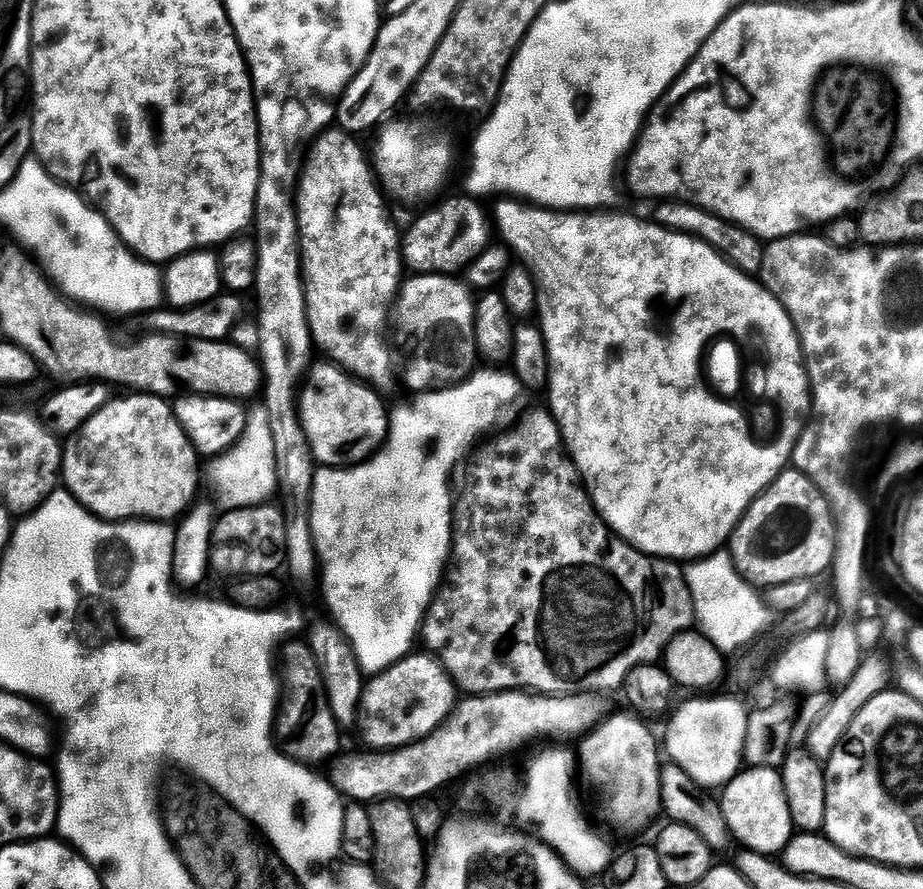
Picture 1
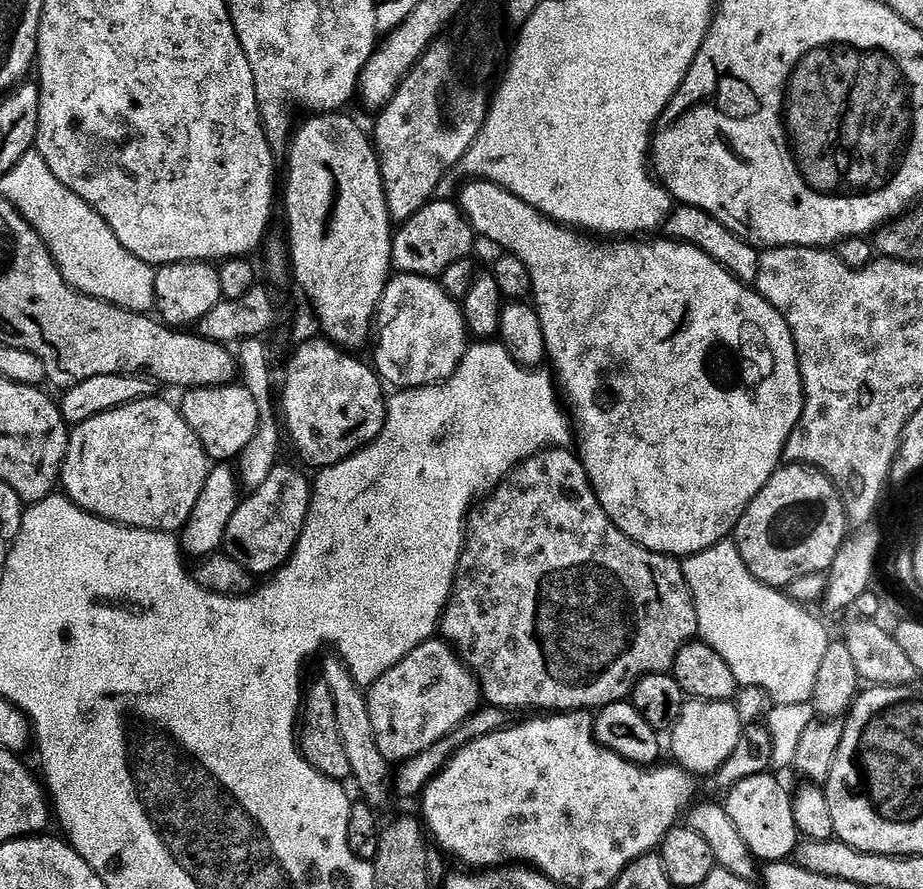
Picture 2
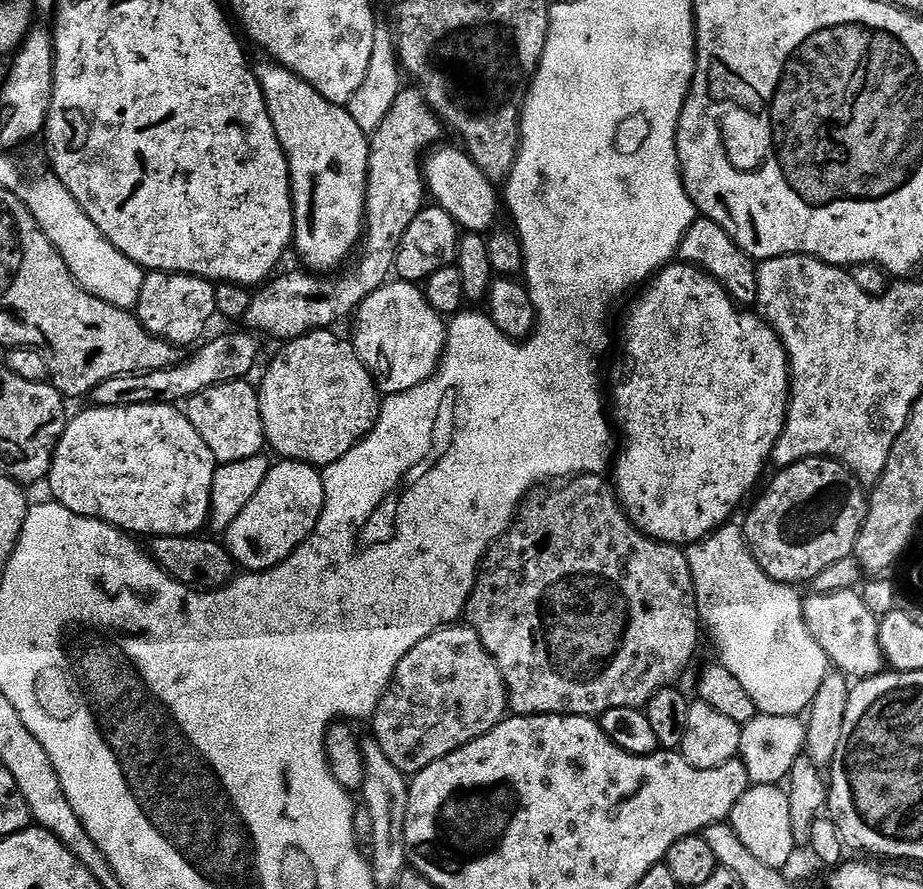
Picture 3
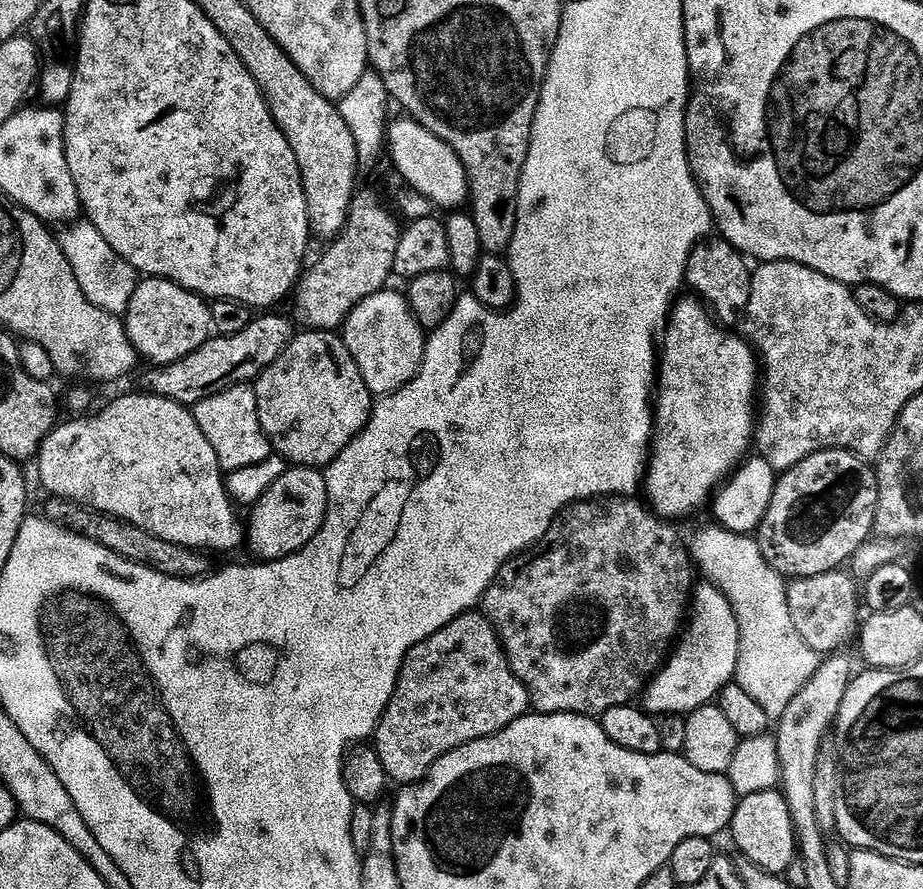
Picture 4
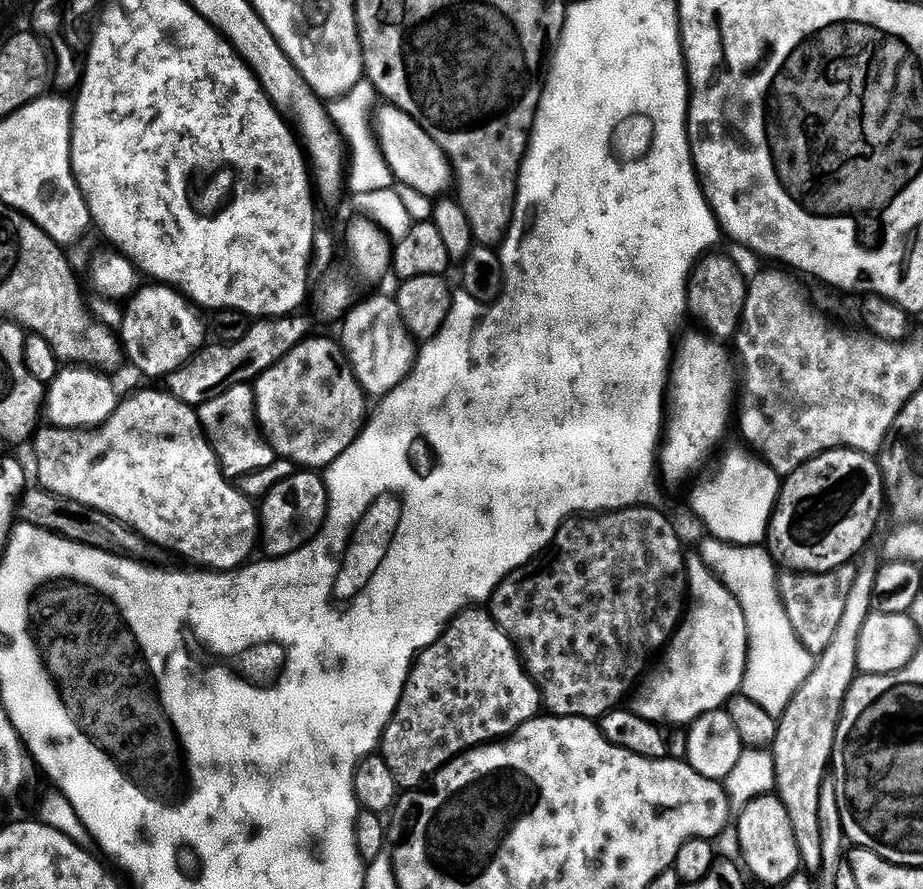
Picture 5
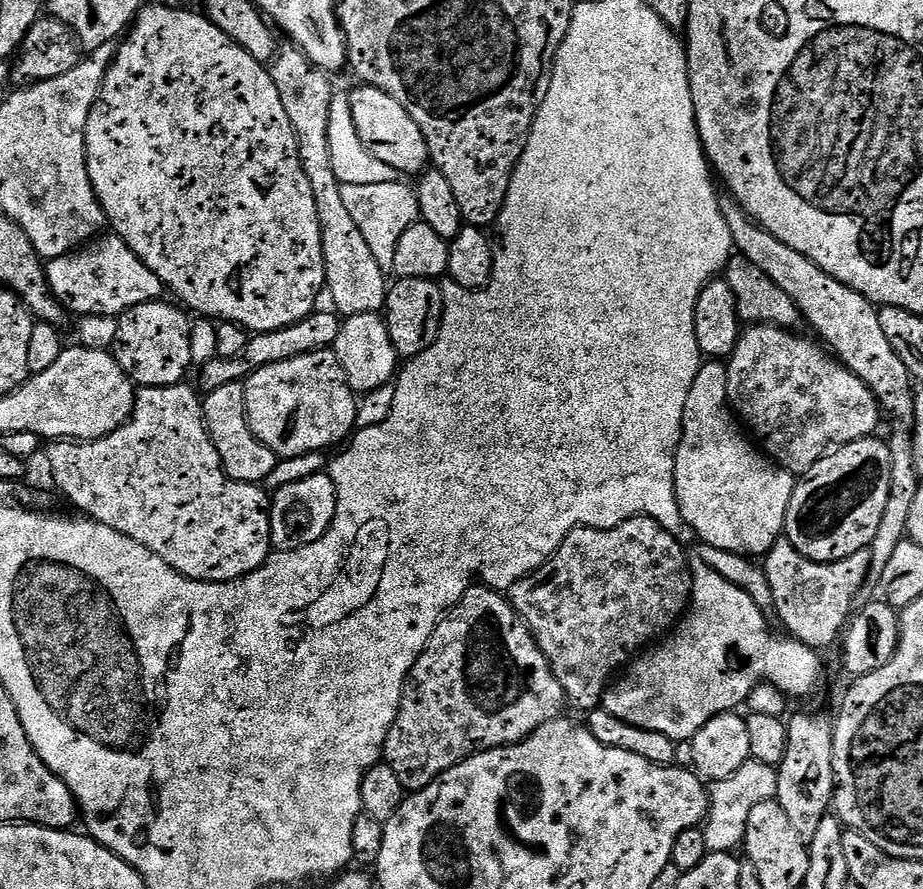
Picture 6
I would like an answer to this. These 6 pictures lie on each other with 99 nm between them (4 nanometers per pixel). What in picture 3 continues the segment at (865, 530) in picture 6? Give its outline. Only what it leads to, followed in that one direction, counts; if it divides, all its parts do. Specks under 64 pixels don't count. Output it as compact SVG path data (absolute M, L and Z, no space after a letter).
M808 456L775 474L742 523L744 540L770 578L793 586L807 585L826 566L855 553L870 496L845 464L827 456Z

